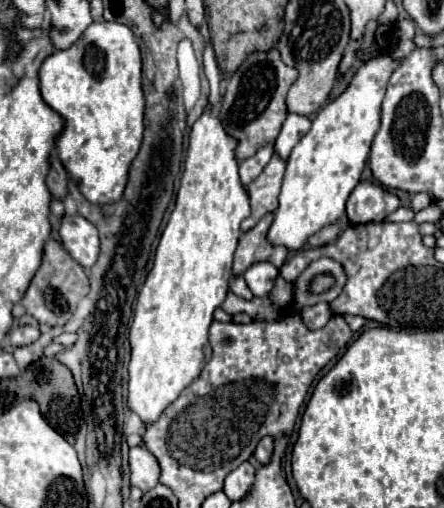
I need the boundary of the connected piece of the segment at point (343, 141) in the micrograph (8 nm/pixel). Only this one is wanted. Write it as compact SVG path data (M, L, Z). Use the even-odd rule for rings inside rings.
M397 19L391 35L391 51L361 63L347 89L315 115L309 133L301 137L287 159L279 207L267 235L273 245L299 249L309 235L335 223L339 215L345 213L347 197L361 179L369 147L379 129L381 101L387 81L401 61L415 49L415 33L415 23L411 19Z

